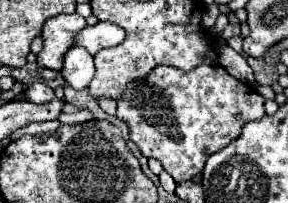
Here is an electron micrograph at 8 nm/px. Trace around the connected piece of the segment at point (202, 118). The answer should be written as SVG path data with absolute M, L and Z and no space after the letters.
M203 62L201 66L189 72L177 70L175 66L155 66L147 78L129 82L129 86L117 102L117 118L129 126L129 138L137 144L143 156L157 158L163 164L163 168L173 176L173 180L181 184L201 174L207 158L217 150L225 148L225 144L233 142L239 136L243 124L263 118L263 102L265 98L255 88L233 78L219 64Z

